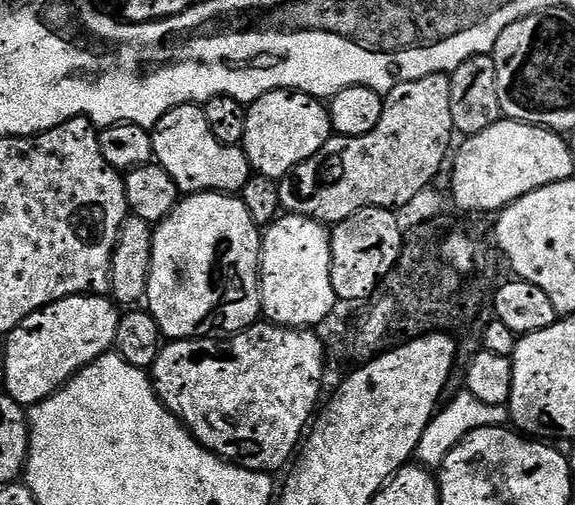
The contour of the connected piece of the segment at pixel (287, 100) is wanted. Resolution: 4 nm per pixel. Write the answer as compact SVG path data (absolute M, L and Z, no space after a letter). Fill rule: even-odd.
M276 89L248 106L247 135L243 148L250 170L280 182L282 177L315 155L334 136L329 110L318 98L298 89Z

